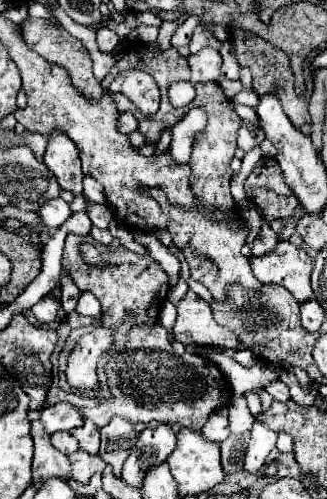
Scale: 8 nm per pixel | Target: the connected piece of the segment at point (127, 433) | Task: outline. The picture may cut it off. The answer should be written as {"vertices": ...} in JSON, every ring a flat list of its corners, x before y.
{"vertices":[[115,416,107,426,101,428,101,450,99,456,113,466,115,474,119,476,119,470,123,466,123,462,127,460,127,456,131,454,131,450,135,448,139,440,139,432,135,430,135,424]]}

